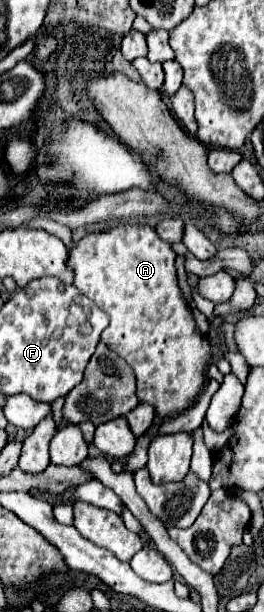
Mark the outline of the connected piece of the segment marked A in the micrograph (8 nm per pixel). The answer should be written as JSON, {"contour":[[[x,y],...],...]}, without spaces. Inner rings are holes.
{"contour":[[[144,221],[118,223],[108,231],[92,231],[78,239],[76,247],[70,249],[68,267],[74,271],[74,285],[110,317],[110,325],[102,331],[102,341],[134,369],[138,401],[152,405],[160,419],[190,409],[206,387],[206,367],[212,359],[212,343],[210,337],[198,329],[192,307],[182,295],[172,245],[162,241],[156,229]]]}

